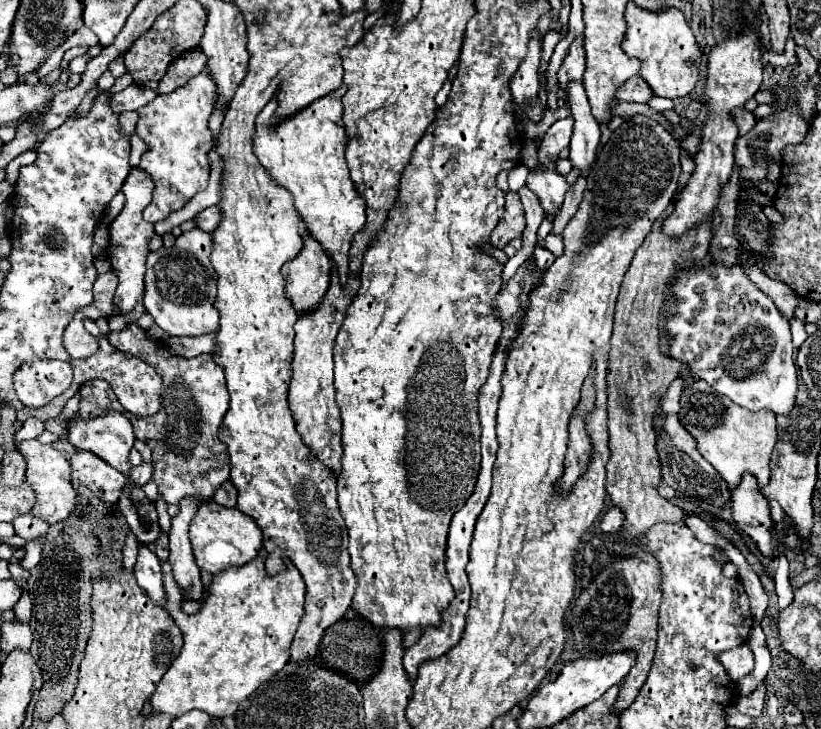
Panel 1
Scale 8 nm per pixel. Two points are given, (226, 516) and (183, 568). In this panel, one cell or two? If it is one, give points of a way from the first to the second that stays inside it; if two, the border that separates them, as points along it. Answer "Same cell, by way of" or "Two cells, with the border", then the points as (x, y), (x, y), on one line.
Two cells, with the border (201, 570), (194, 557), (189, 538), (189, 526), (203, 500)

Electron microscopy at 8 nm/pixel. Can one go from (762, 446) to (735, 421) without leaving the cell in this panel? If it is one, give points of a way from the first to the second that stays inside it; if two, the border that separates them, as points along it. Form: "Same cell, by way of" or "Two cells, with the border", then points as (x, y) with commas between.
Same cell, by way of (760, 448)

